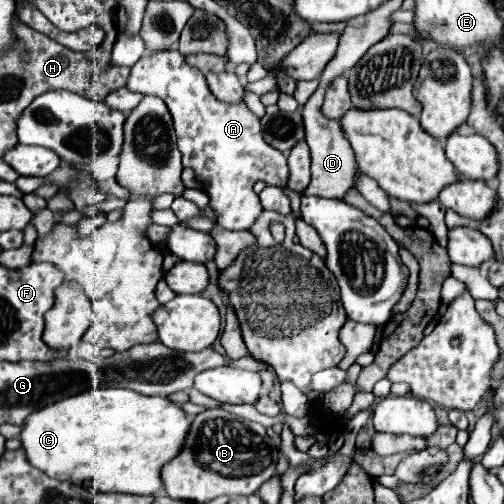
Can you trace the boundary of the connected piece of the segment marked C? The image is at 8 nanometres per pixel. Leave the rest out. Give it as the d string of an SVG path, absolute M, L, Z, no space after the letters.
M88 389L66 397L40 413L32 413L22 427L20 441L28 461L50 477L68 479L78 485L90 485L102 493L156 495L162 483L162 467L182 453L192 419L182 407L166 397L148 397L130 389Z

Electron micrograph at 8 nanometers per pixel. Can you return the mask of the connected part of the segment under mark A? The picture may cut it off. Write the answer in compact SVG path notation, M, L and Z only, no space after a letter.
M178 49L146 51L132 67L126 89L142 95L158 95L168 105L178 135L182 165L190 167L198 181L202 181L208 197L212 195L216 223L224 229L248 229L263 211L253 190L254 183L262 179L268 185L284 185L288 165L284 153L264 141L260 119L248 109L244 99L236 105L218 101L204 73L188 65Z

